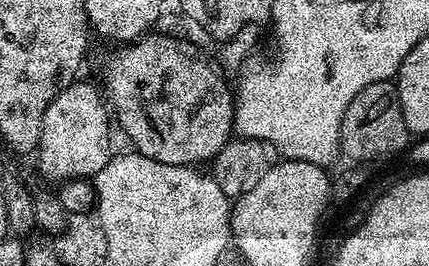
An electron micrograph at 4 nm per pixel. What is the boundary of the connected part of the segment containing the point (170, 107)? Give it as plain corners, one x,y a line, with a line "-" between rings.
144,35
120,47
123,48
120,52
115,52
108,58
107,65
103,68
103,84
101,83
106,103
117,124
119,119
124,134
131,139
130,147
145,154
145,158
188,166
202,165
202,160
211,162
233,136
235,102
232,89
229,84
227,88
222,74
199,53
197,45
174,40
171,36
155,35

